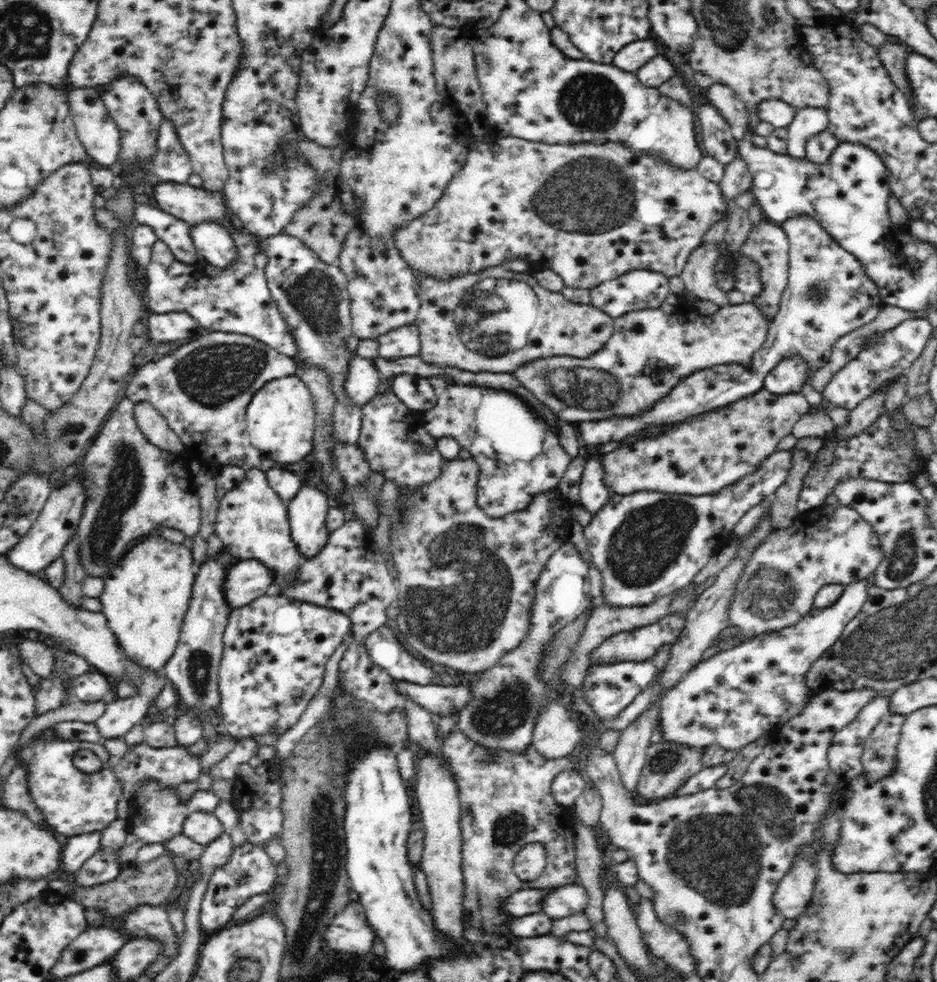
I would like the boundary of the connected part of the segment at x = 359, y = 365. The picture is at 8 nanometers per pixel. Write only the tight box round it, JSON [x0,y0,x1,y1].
[346,354,382,409]

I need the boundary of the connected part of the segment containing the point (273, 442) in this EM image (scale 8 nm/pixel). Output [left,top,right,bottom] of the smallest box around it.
[245,376,315,464]

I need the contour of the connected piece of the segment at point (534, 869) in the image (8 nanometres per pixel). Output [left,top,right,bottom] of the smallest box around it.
[513,843,547,881]

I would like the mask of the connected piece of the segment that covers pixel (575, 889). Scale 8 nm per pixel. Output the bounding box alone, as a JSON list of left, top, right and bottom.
[541,885,590,920]

